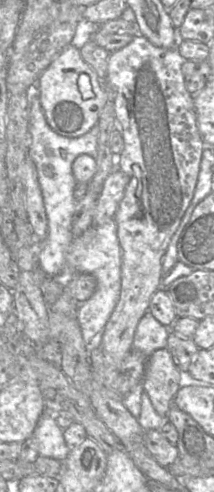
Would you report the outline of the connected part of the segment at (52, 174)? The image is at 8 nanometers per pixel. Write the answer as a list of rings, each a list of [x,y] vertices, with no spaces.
[[[36,88],[26,93],[29,99],[30,146],[28,155],[36,166],[48,219],[47,236],[37,244],[39,265],[49,276],[91,274],[96,278],[97,287],[94,294],[88,300],[79,302],[77,315],[83,340],[88,345],[95,336],[101,335],[121,293],[121,248],[115,219],[112,218],[101,225],[92,224],[79,237],[74,237],[72,234],[72,220],[78,203],[73,195],[76,180],[72,173],[72,164],[81,154],[96,157],[99,127],[96,124],[80,137],[69,138],[59,135],[46,121]]]

